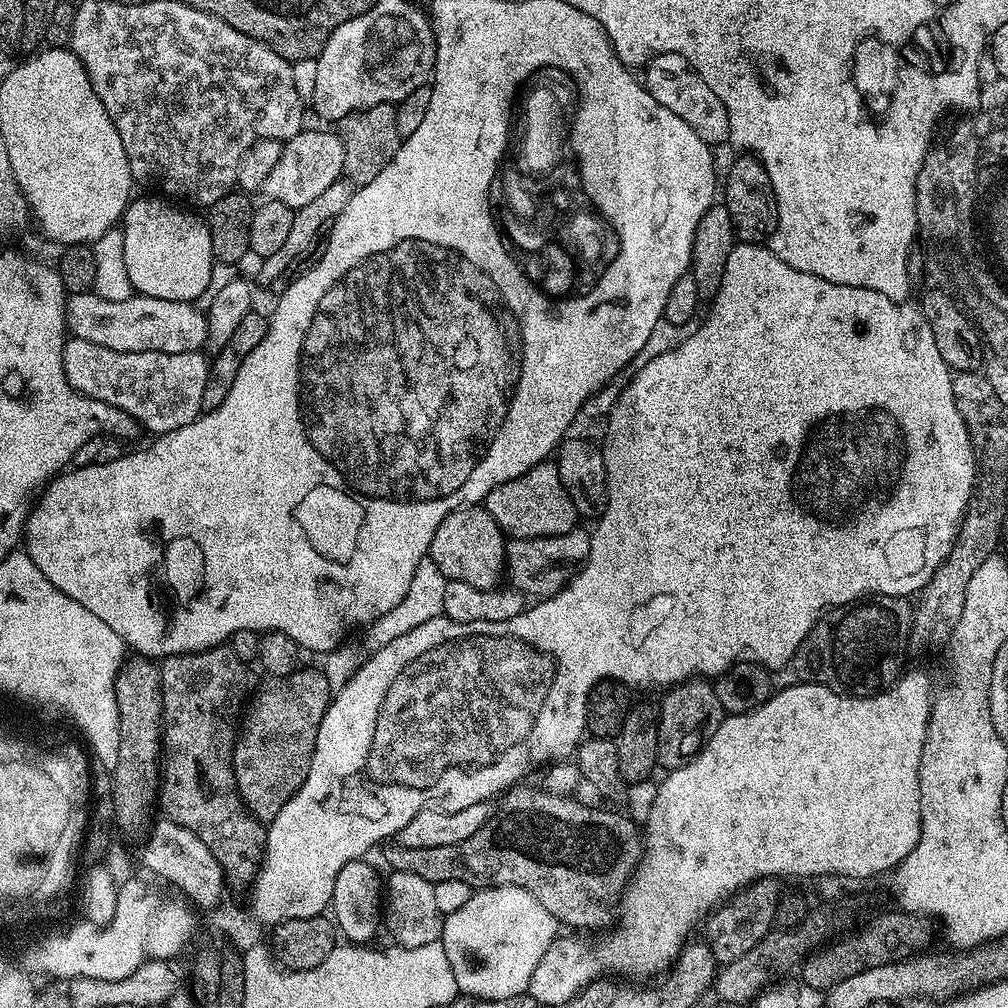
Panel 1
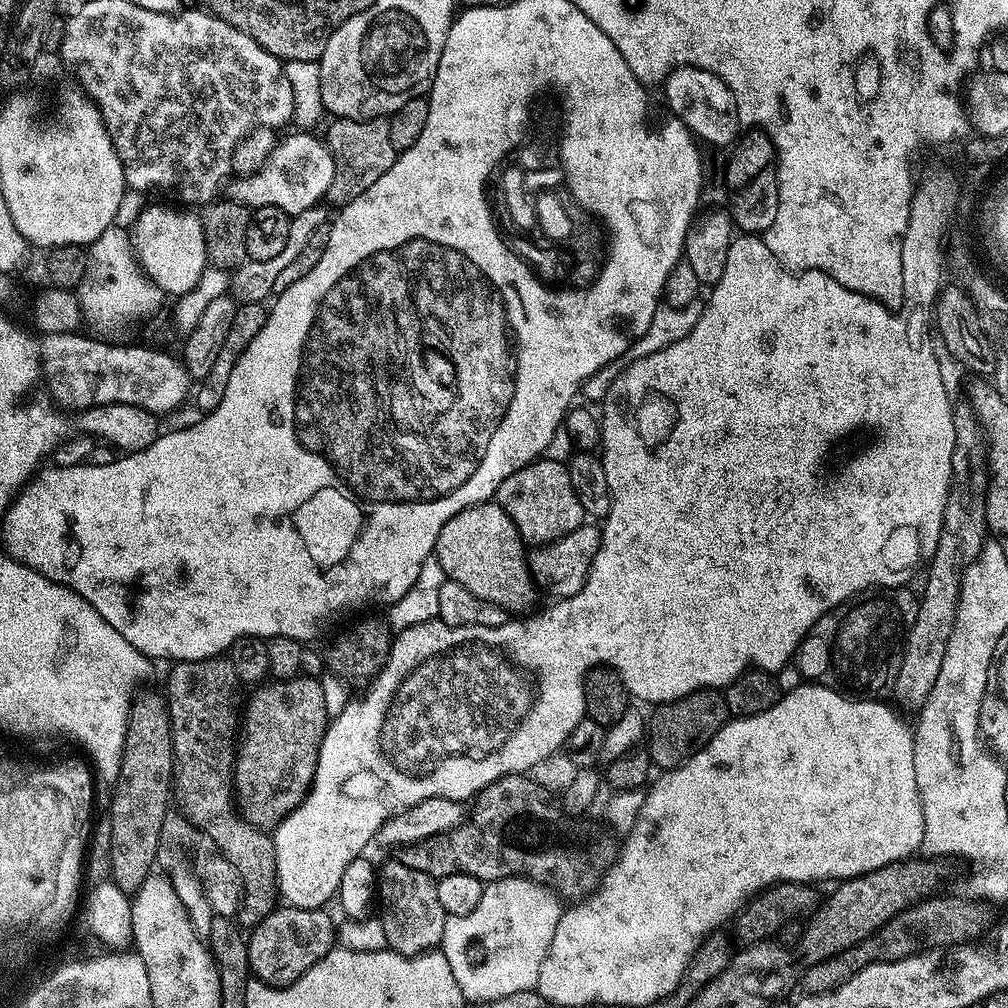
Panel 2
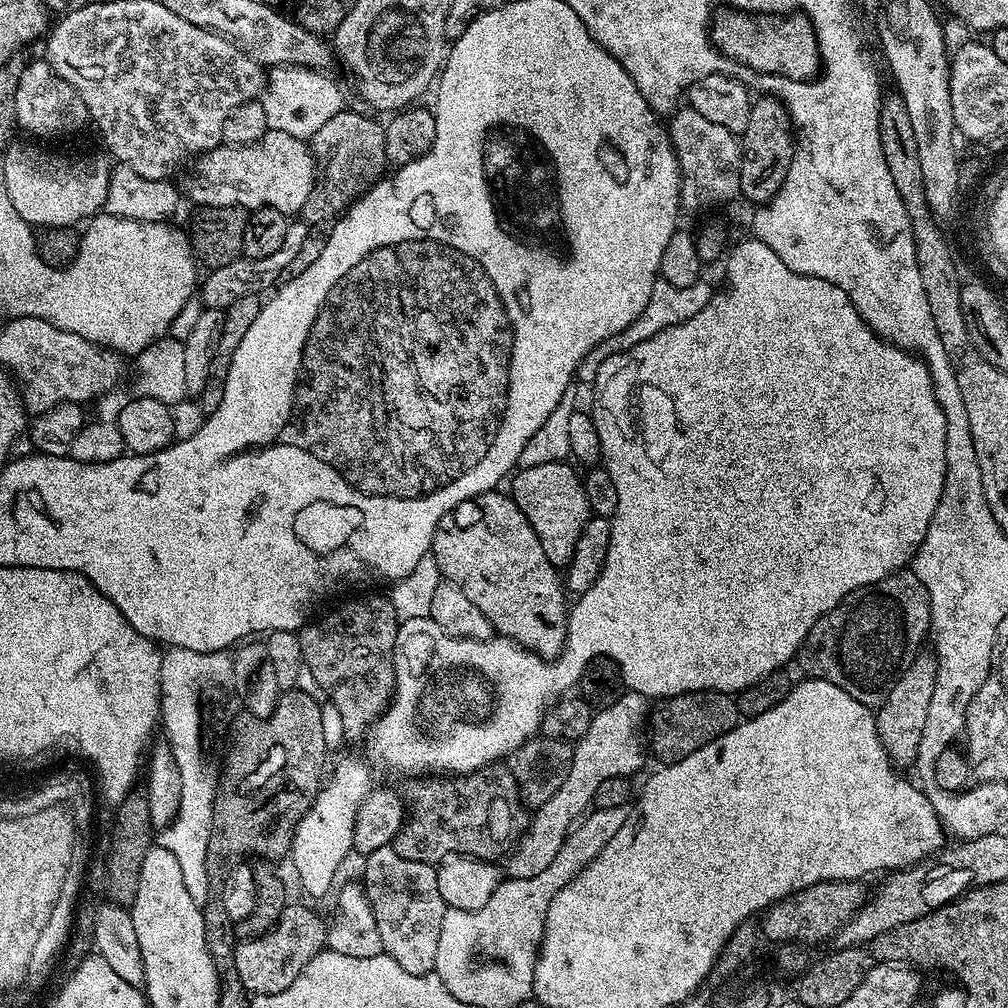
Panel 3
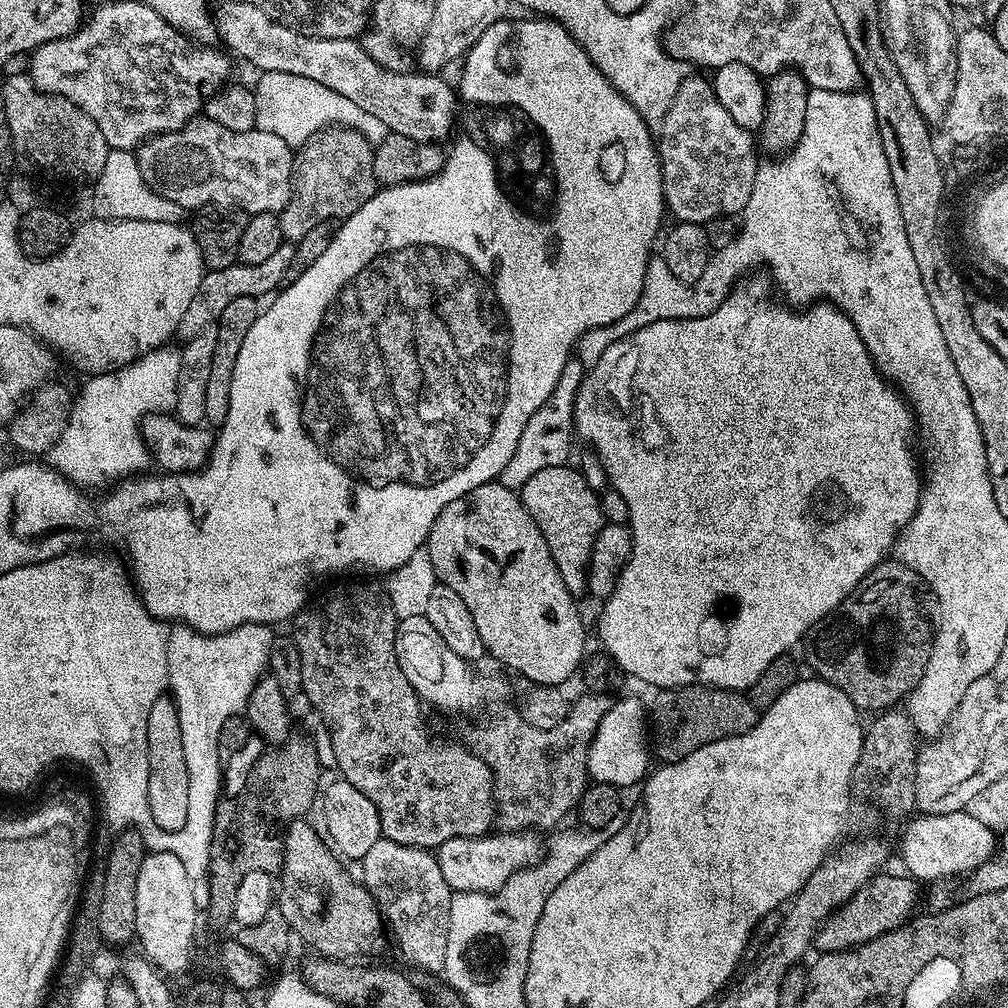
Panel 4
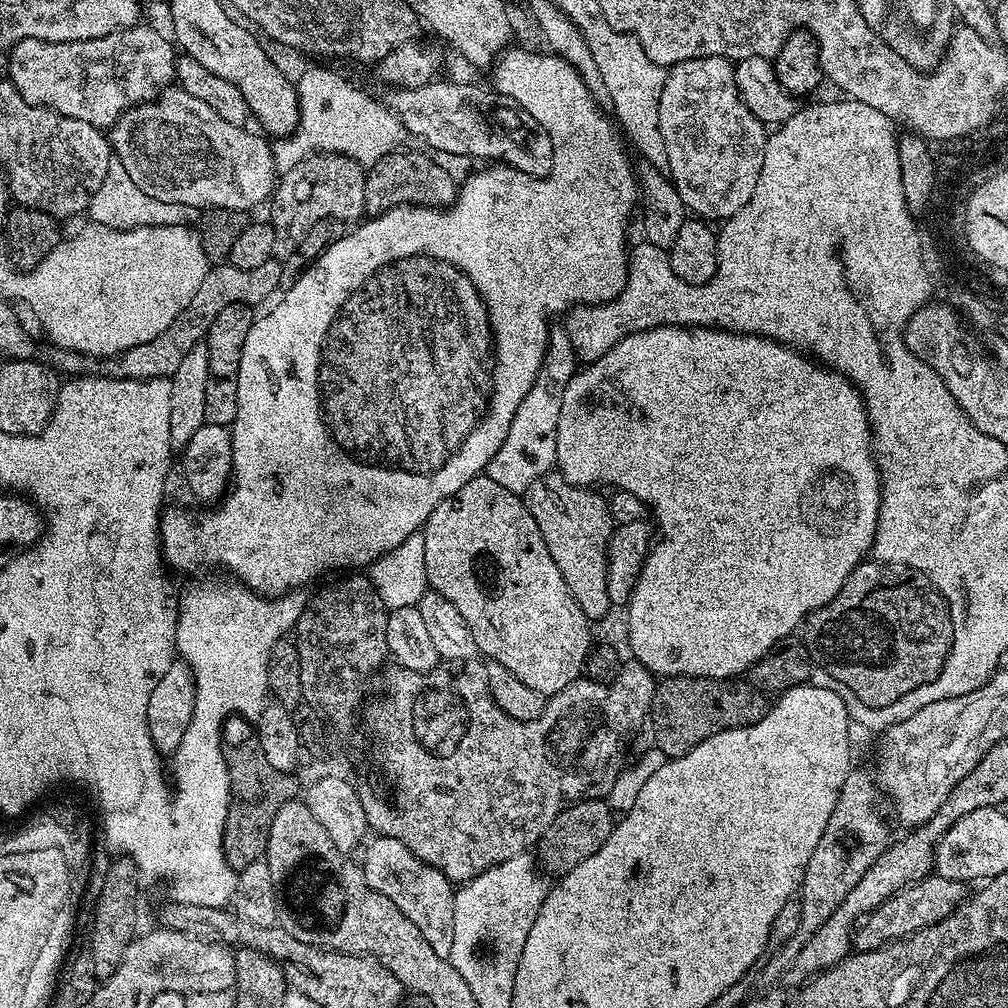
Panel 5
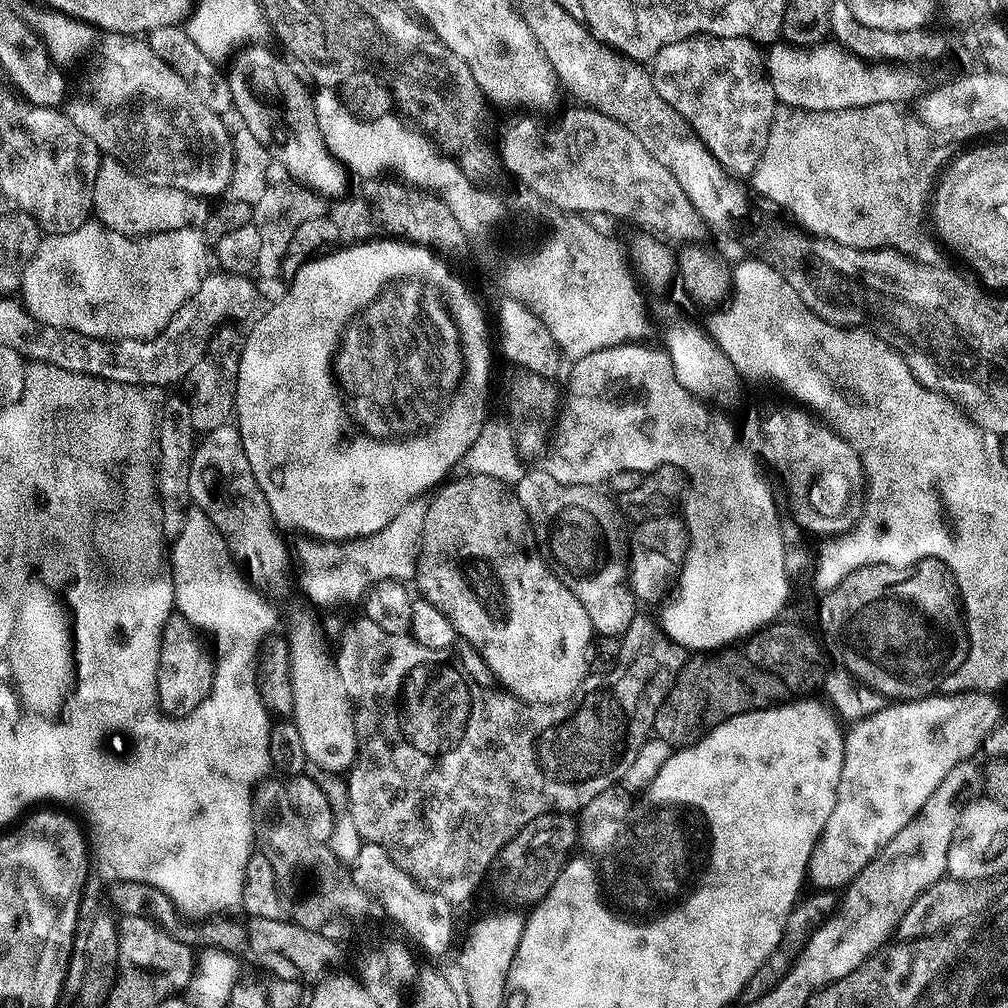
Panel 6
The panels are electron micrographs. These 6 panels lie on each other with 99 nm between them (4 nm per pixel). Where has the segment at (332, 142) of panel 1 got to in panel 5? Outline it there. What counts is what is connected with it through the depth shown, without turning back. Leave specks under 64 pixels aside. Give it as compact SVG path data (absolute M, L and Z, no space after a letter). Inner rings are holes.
M169 86L163 89L155 100L135 105L120 115L110 129L110 143L113 153L116 154L122 153L120 151L123 148L132 148L132 160L130 159L130 167L128 169L130 179L143 193L150 194L151 197L158 198L159 201L163 202L185 203L186 206L194 206L201 210L209 208L233 208L235 212L248 212L249 210L253 210L252 208L258 207L265 199L264 204L273 195L273 191L278 183L278 161L274 155L273 145L271 143L268 145L266 142L268 140L263 135L260 135L261 137L251 136L247 132L248 130L247 127L239 124L226 122L226 118L222 118L222 114L214 114L214 110L210 110L210 106L206 106L206 102L201 102L199 98L194 98L194 94L190 94L185 88Z

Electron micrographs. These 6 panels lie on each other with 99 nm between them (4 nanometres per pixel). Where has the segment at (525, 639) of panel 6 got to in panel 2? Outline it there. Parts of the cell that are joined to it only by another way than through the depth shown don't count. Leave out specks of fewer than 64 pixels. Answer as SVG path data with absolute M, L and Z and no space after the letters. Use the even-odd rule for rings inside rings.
M475 504L454 514L438 534L434 555L447 579L466 586L470 594L478 594L478 598L505 608L509 614L527 613L536 600L538 585L532 577L526 542L500 504Z

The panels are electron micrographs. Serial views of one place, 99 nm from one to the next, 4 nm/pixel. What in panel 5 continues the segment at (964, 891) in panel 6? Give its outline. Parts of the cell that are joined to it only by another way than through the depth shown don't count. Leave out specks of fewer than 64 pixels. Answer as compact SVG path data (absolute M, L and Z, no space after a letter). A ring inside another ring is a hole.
M935 874L923 876L921 880L906 885L867 917L866 923L855 937L855 947L861 952L872 952L885 942L903 940L905 936L913 936L918 930L926 930L926 926L942 922L942 918L946 918L959 904L964 903L964 888L966 884L963 880L947 880Z

